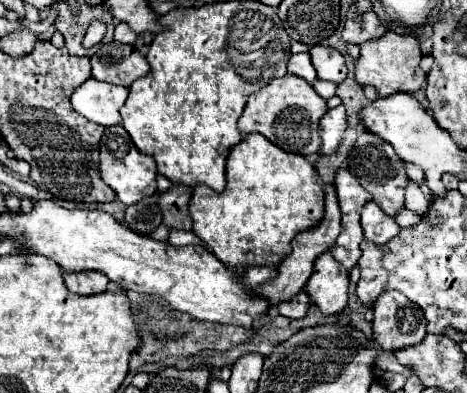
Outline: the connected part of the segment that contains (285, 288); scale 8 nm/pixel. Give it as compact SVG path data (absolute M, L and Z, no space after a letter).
M326 184L324 186L324 194L326 194L326 208L324 208L324 218L320 220L320 224L316 224L314 228L300 232L294 240L292 240L292 252L290 256L286 256L280 264L278 264L278 276L276 282L268 282L262 284L256 290L256 294L260 294L262 298L266 298L270 304L278 304L282 300L290 300L292 296L296 296L308 282L308 276L312 274L312 266L314 260L324 254L330 246L334 246L332 242L336 242L338 234L340 234L340 206L338 206L338 198L336 198L336 188L334 184Z

